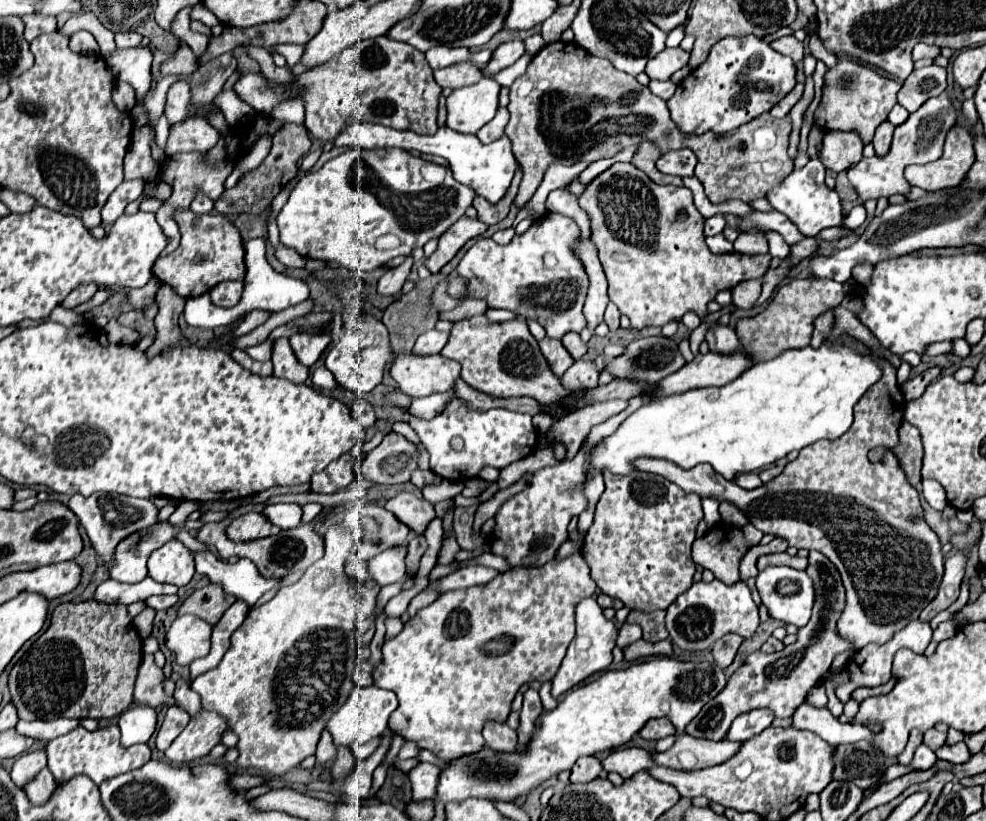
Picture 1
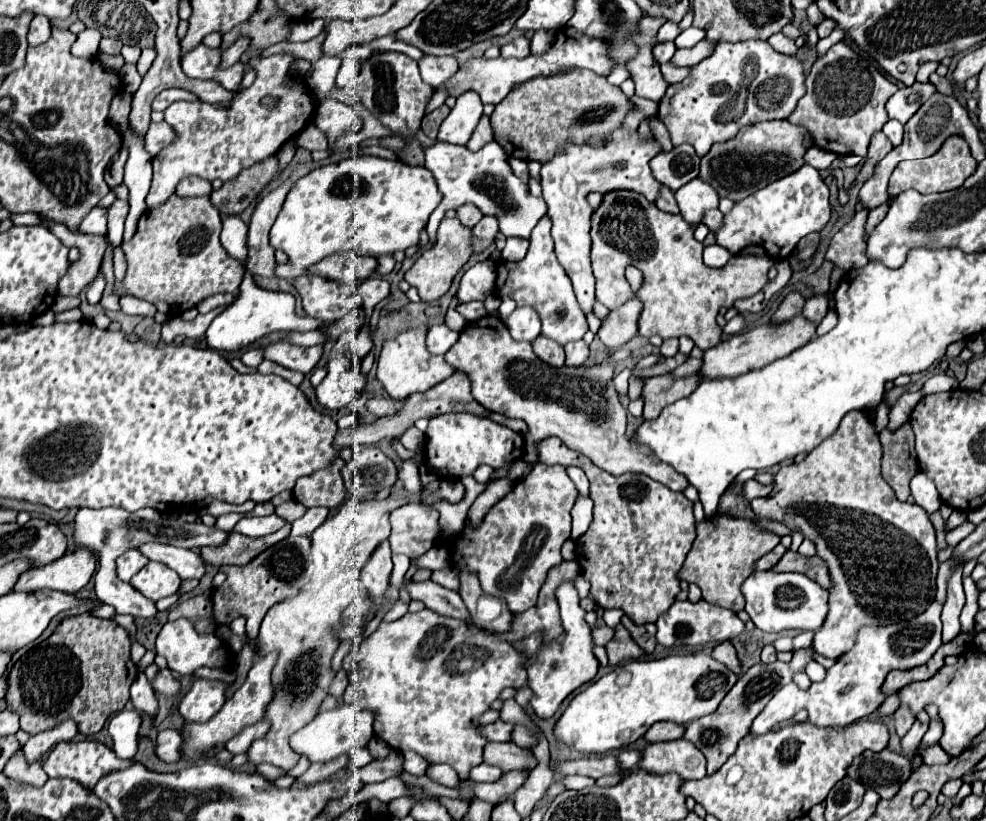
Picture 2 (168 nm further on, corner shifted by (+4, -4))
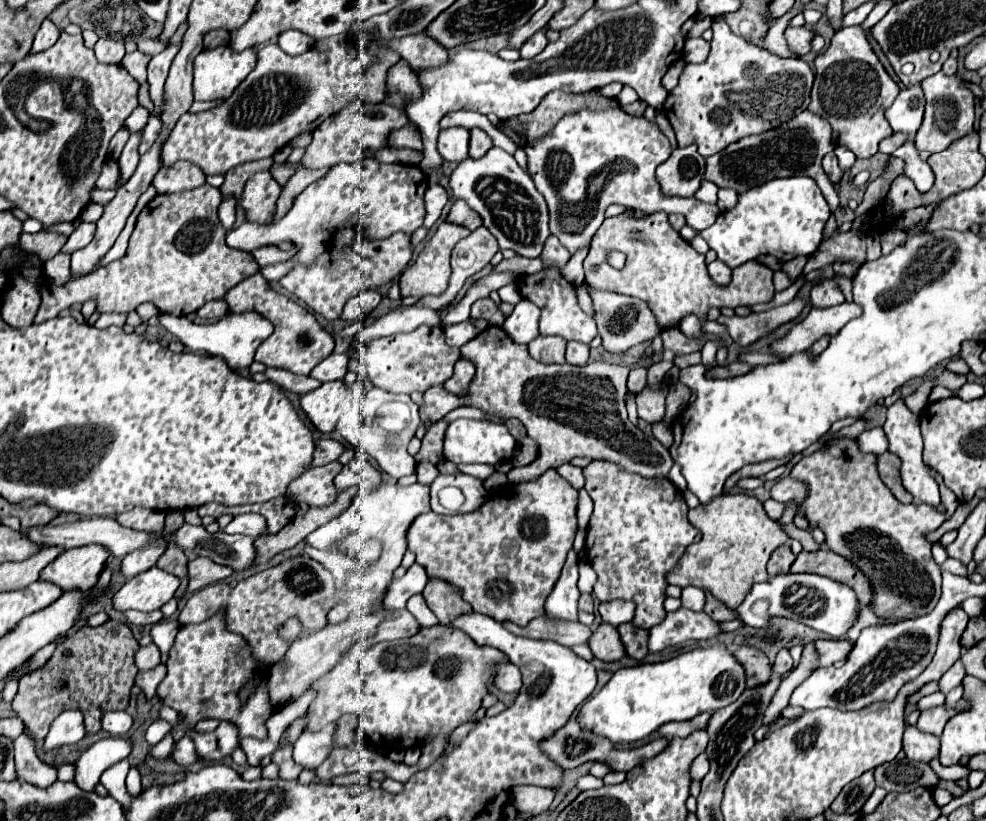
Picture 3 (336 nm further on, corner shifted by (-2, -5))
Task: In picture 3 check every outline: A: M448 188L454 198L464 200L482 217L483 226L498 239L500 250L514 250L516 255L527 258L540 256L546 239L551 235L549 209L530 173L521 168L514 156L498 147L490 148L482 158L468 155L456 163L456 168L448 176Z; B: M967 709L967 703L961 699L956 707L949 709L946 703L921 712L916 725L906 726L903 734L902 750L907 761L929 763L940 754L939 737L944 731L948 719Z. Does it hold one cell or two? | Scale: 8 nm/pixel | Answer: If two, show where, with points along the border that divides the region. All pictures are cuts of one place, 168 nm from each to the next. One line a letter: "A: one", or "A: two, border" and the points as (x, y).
A: one
B: two, border (914, 725), (921, 731), (938, 737)

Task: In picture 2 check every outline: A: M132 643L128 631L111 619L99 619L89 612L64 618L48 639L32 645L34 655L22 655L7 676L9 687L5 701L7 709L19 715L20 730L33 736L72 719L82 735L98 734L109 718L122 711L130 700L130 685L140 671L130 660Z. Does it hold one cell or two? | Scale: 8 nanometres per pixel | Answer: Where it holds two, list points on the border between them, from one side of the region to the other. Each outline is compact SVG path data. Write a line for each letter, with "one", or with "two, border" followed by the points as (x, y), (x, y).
A: one

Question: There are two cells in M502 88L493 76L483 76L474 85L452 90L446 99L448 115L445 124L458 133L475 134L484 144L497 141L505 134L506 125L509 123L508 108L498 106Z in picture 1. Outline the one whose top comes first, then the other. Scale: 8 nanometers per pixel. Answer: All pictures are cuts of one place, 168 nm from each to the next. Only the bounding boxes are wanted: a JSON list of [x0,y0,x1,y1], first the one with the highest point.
[[445,76,502,134],[475,107,509,144]]

